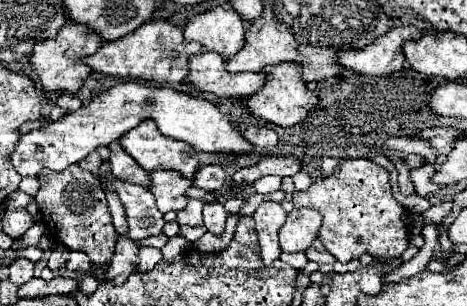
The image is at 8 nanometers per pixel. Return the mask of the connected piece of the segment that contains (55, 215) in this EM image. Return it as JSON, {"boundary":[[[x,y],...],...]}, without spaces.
{"boundary":[[[77,164],[61,172],[49,168],[41,170],[37,178],[41,182],[41,188],[35,200],[43,214],[43,220],[47,224],[47,234],[51,236],[51,240],[67,246],[69,250],[85,252],[95,264],[107,264],[113,258],[117,232],[111,224],[105,190],[99,178],[93,176],[89,170],[79,168]]]}

